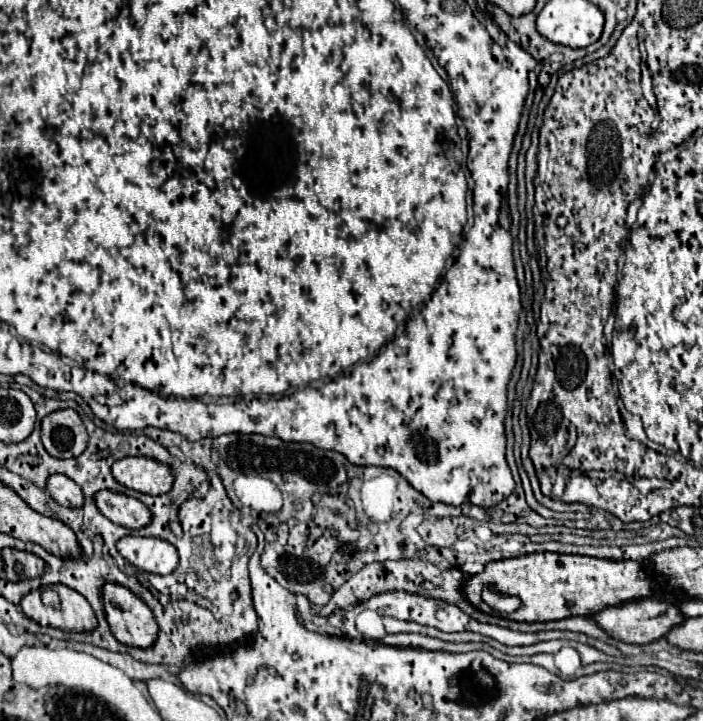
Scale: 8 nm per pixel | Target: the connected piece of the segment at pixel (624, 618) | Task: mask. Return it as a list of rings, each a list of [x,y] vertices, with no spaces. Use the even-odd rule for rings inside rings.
[[[638,599],[638,601],[618,605],[618,607],[608,607],[600,613],[596,613],[594,619],[598,621],[598,625],[610,637],[620,639],[624,643],[636,643],[636,645],[658,641],[660,637],[668,635],[670,629],[674,629],[674,627],[678,627],[680,623],[686,621],[682,611],[678,611],[678,605],[664,603],[664,601],[658,601],[658,599]]]

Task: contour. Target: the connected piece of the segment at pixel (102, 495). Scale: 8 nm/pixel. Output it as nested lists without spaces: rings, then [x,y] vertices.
[[[102,489],[98,495],[94,495],[94,503],[104,517],[130,529],[140,529],[150,521],[148,507],[124,493]]]

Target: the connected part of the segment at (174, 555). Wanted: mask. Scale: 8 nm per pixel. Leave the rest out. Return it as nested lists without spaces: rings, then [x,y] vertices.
[[[126,535],[116,543],[116,547],[128,563],[148,573],[168,575],[178,565],[178,551],[164,539]]]

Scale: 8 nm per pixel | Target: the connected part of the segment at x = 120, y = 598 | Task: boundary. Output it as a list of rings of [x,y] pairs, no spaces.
[[[104,583],[102,603],[112,635],[132,647],[150,647],[158,635],[154,613],[120,583]]]

